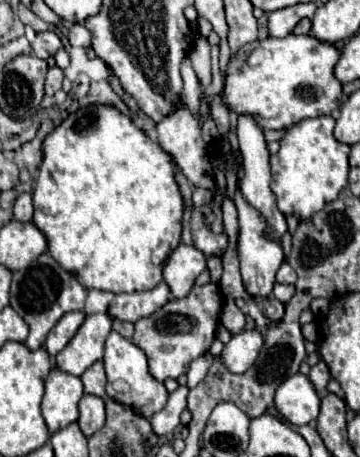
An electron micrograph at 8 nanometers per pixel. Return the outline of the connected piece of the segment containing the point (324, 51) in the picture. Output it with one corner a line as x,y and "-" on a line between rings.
288,34
286,38
254,40
242,48
242,56
234,56
226,68
222,90
222,104
236,114
248,114
260,128
282,130
292,124
330,114
340,104
340,82
334,78
332,68
340,52
328,44
318,42
314,36

